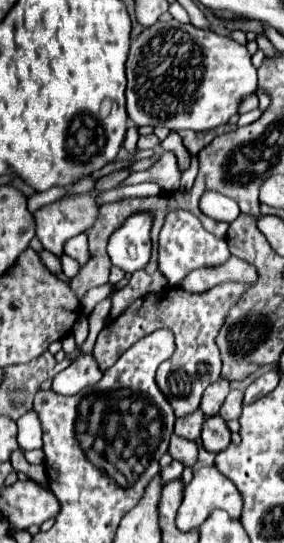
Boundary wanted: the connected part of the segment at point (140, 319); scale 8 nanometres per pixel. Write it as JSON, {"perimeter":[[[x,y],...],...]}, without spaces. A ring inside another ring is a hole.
{"perimeter":[[[223,283],[215,289],[195,295],[181,289],[169,289],[161,295],[147,295],[139,299],[133,307],[129,307],[123,315],[119,315],[113,323],[109,323],[97,337],[93,357],[97,359],[97,365],[101,371],[109,369],[137,339],[157,331],[157,329],[171,329],[175,333],[177,349],[173,357],[159,367],[159,375],[155,375],[155,383],[161,389],[161,393],[171,403],[175,417],[185,417],[193,413],[199,407],[203,391],[215,383],[221,375],[221,359],[219,349],[215,345],[215,337],[223,325],[223,319],[227,311],[239,301],[241,293],[249,289],[241,283]],[[151,305],[151,307],[147,307]]]}

